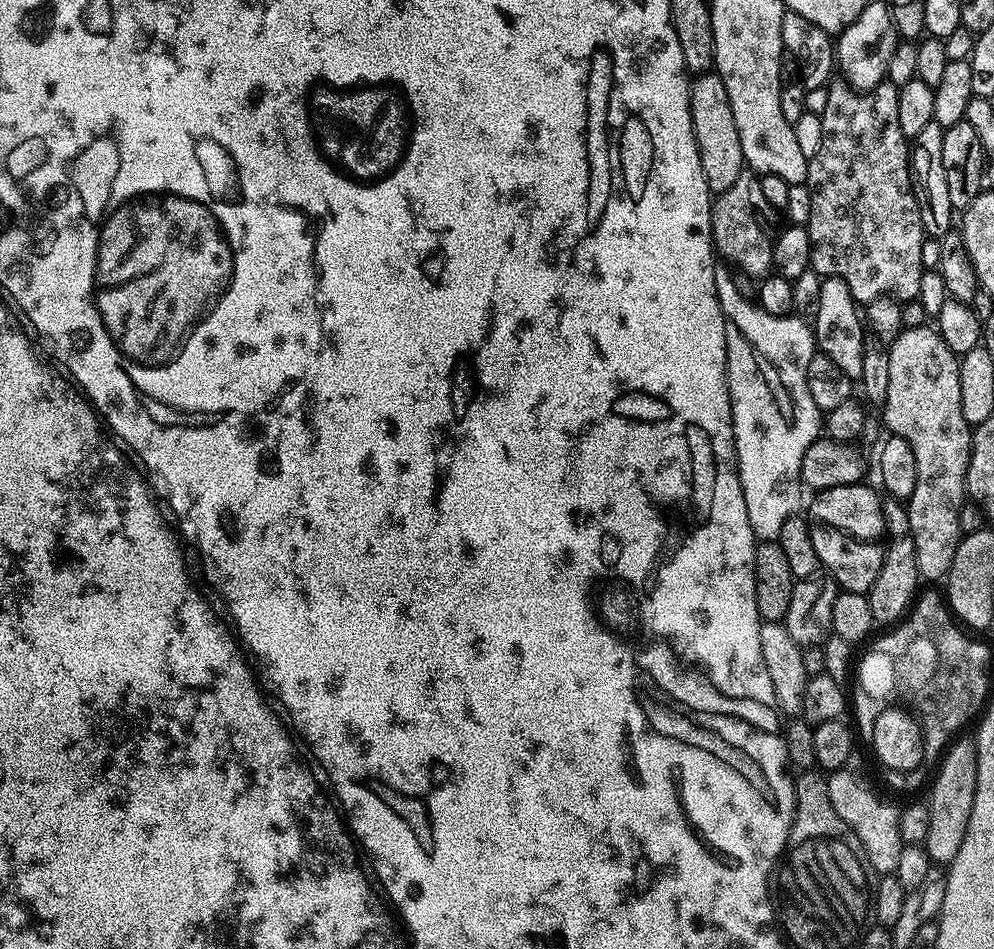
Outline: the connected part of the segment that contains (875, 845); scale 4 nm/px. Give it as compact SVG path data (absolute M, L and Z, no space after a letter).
M852 770L833 772L827 777L827 782L830 803L834 810L838 810L838 818L842 818L842 822L846 822L846 826L858 834L858 842L862 842L869 869L876 874L895 873L898 854L902 854L905 845L900 829L900 808L883 800L866 781L859 780Z

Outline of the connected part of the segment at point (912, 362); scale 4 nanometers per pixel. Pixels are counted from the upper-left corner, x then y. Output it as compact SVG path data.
M932 326L904 328L890 344L887 354L890 358L890 386L882 405L882 424L891 435L910 442L914 462L918 462L918 482L914 494L906 501L908 532L914 538L914 558L925 581L943 581L950 570L950 562L954 562L954 550L958 550L962 535L960 511L966 503L966 474L972 453L973 425L968 424L962 415L962 386L958 386L960 362L957 353L946 346L939 331Z

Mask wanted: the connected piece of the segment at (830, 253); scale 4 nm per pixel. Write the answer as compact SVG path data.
M836 78L827 85L826 110L818 117L820 124L820 145L816 148L816 153L811 153L808 161L807 186L810 190L810 222L807 224L807 230L810 234L810 258L812 259L811 271L817 272L820 277L837 276L850 286L850 294L856 299L857 305L867 306L872 300L879 296L895 297L896 300L904 301L904 228L912 228L904 216L908 212L918 210L918 202L908 204L904 208L904 196L908 200L916 197L916 192L912 188L912 169L910 167L910 144L902 134L902 126L898 122L898 94L899 87L895 84L881 82L867 90L857 90L843 78Z

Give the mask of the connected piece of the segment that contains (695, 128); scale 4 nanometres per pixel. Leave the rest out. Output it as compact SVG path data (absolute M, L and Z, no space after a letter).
M714 70L697 75L691 81L688 90L690 102L690 118L692 119L692 133L698 146L698 158L702 162L702 174L706 178L709 192L719 194L730 190L740 176L745 175L746 165L742 154L742 141L738 139L738 126L734 122L734 110L730 110L730 97L726 95L726 86L722 78Z

